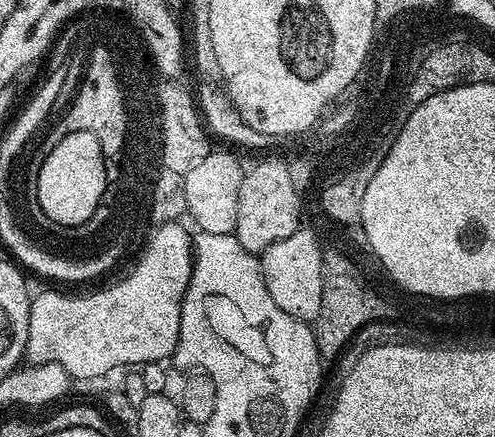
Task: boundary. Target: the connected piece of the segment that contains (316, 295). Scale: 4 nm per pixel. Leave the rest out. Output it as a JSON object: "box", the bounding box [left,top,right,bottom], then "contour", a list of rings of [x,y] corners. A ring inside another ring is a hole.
{"box":[259,228,323,324],"contour":[[[298,228],[291,236],[275,240],[275,244],[259,255],[261,275],[267,284],[267,292],[271,292],[271,300],[275,300],[276,306],[283,308],[287,316],[295,316],[295,320],[306,324],[316,323],[323,294],[317,257],[318,243],[309,228]]]}

